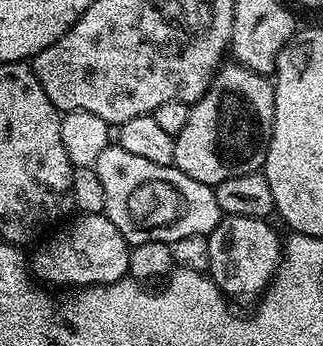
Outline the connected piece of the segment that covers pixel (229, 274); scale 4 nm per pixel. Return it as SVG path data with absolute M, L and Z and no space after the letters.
M223 215L222 221L210 231L210 235L205 241L205 244L207 243L206 256L210 259L208 275L217 284L223 296L231 301L254 299L254 301L257 301L265 293L266 289L270 287L274 274L278 271L278 266L284 259L283 241L280 236L278 240L278 232L269 224L270 222L269 219L256 216Z

